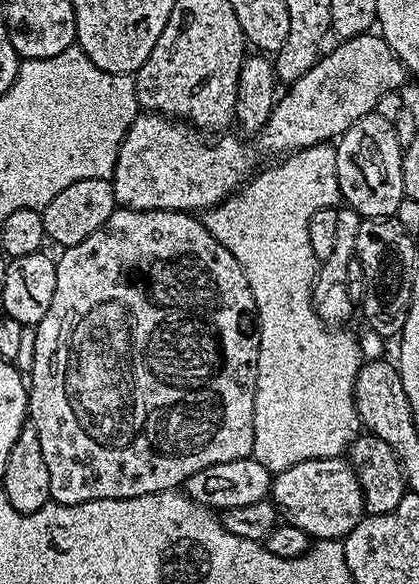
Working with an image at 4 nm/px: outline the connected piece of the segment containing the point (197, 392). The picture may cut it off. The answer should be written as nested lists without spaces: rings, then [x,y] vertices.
[[[116,208],[109,219],[89,239],[81,239],[81,243],[66,246],[58,254],[55,266],[57,267],[57,288],[53,291],[53,303],[49,303],[49,311],[45,311],[45,319],[41,319],[33,329],[35,350],[33,351],[33,367],[29,374],[29,396],[27,408],[29,410],[30,424],[37,427],[37,439],[41,439],[41,455],[45,455],[45,467],[49,467],[49,491],[51,501],[56,505],[76,505],[77,503],[89,503],[101,499],[133,499],[150,493],[165,493],[175,491],[183,482],[193,475],[193,471],[201,471],[205,467],[213,467],[213,463],[233,463],[233,459],[245,459],[256,452],[255,439],[255,384],[257,375],[257,359],[259,358],[259,331],[257,328],[257,314],[255,312],[255,300],[253,291],[249,287],[249,279],[245,279],[245,271],[241,263],[213,235],[203,226],[198,216],[178,209],[125,209]]]

